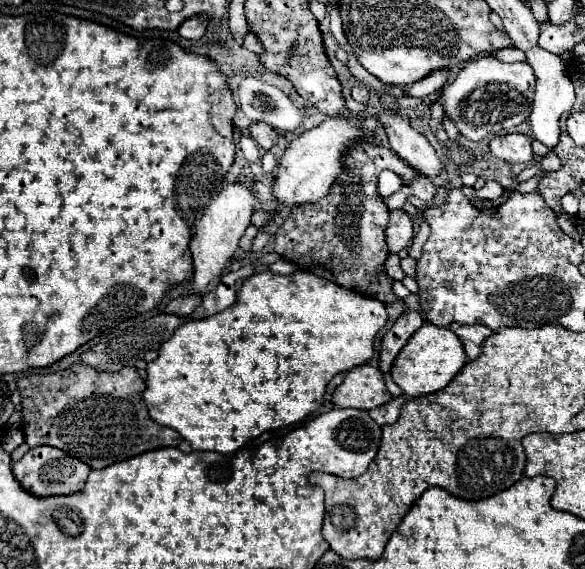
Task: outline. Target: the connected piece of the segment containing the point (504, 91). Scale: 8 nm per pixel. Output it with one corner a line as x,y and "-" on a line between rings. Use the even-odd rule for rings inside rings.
492,55
470,61
458,75
458,79
440,91
446,115
456,123
460,133
472,141
502,133
502,129
524,123
532,111
536,75
532,67
524,63
502,63

